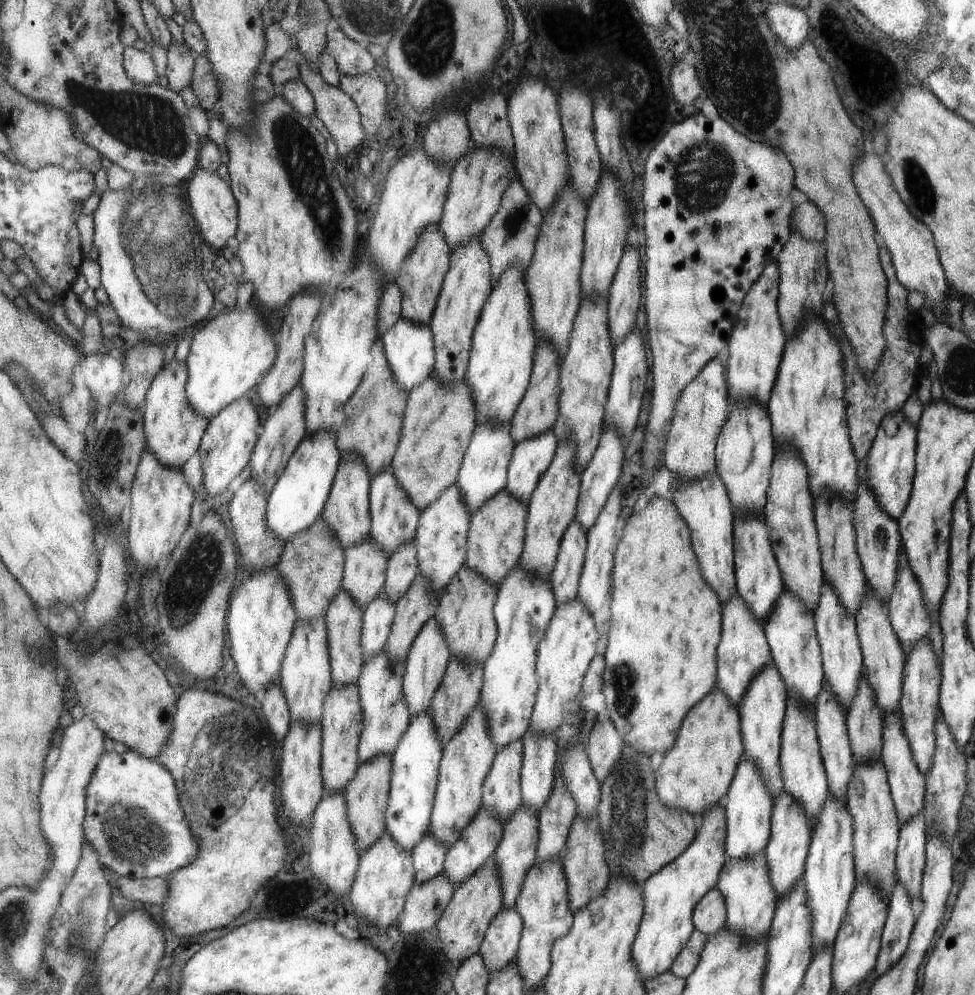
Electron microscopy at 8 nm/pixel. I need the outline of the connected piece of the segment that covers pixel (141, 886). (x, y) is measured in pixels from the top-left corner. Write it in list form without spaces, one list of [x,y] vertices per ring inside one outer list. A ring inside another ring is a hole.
[[[117,874],[117,878],[119,890],[129,900],[143,902],[145,905],[158,904],[162,907],[166,904],[166,898],[170,896],[172,884],[168,884],[171,882],[169,877],[139,879]]]

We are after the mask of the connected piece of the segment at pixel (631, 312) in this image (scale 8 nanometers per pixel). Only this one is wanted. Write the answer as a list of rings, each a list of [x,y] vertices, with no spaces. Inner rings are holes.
[[[635,242],[631,243],[630,248],[625,251],[625,256],[621,260],[621,266],[618,267],[617,275],[613,278],[612,290],[609,291],[607,296],[609,301],[609,328],[615,341],[615,346],[618,340],[622,340],[624,336],[628,336],[632,332],[636,322],[636,312],[638,312],[638,306],[640,306],[640,280],[638,280],[640,278],[640,256],[638,256],[638,252],[634,248],[638,248]]]

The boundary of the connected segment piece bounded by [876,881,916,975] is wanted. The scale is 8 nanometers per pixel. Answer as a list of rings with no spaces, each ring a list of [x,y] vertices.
[[[897,881],[888,900],[888,922],[885,923],[885,930],[881,935],[881,950],[876,964],[879,975],[886,974],[906,952],[916,922],[912,898],[908,896],[904,884]]]

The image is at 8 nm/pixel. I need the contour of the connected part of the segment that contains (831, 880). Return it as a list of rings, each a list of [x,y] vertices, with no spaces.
[[[829,794],[815,824],[812,842],[809,844],[808,861],[805,863],[805,874],[801,880],[809,894],[809,906],[813,909],[814,952],[820,952],[820,948],[832,947],[835,942],[854,892],[857,872],[853,854],[853,814],[845,800]]]

